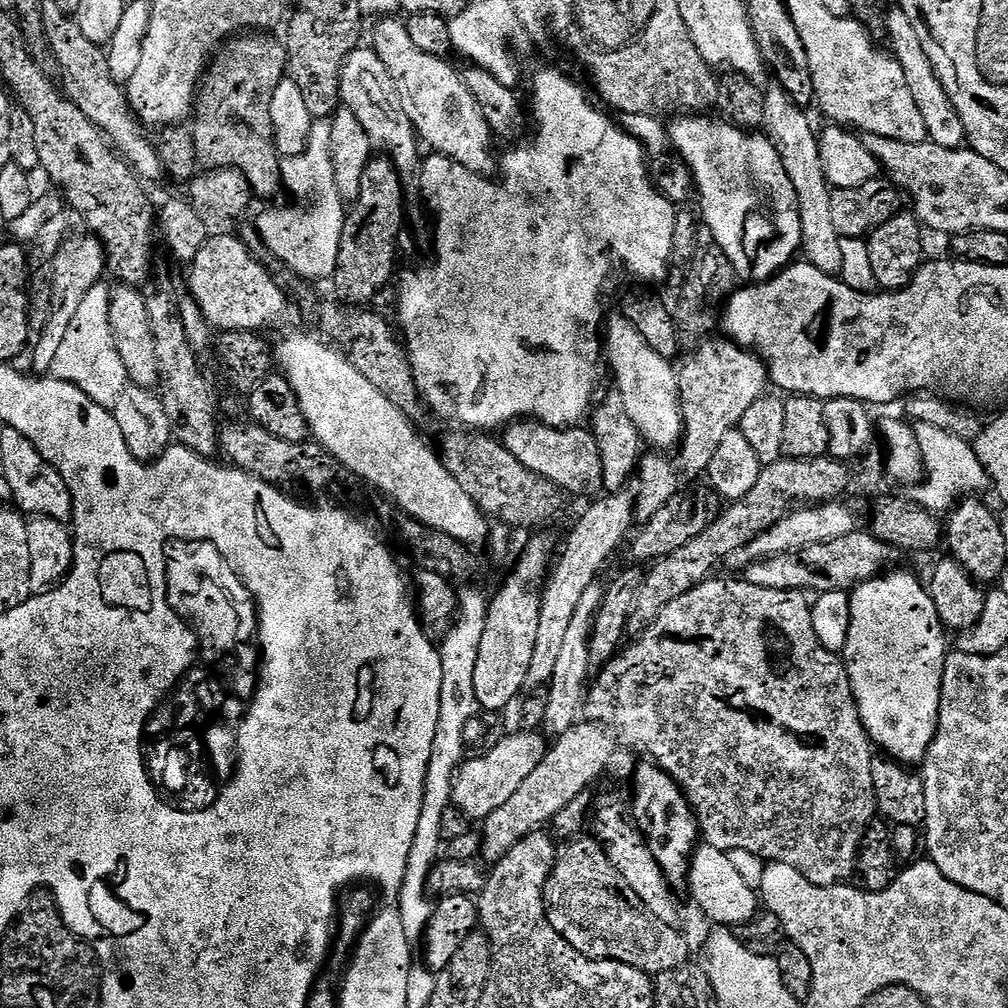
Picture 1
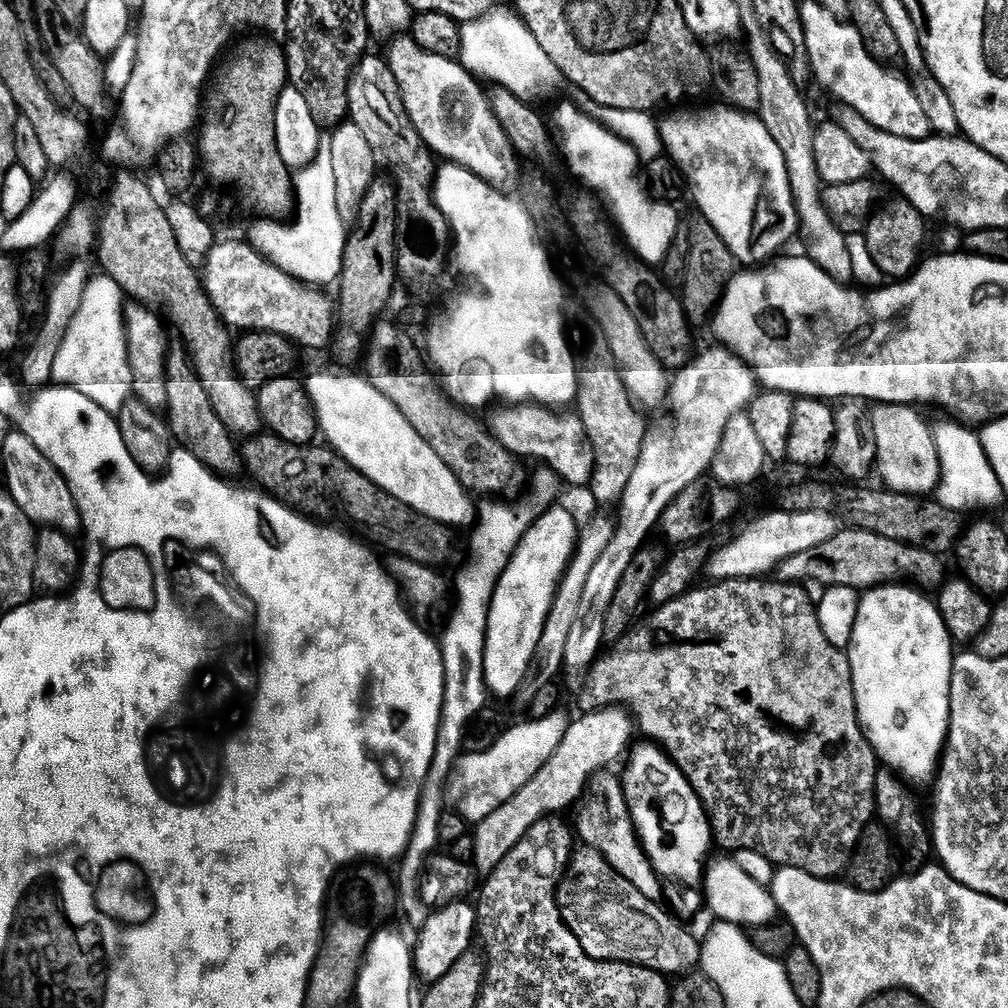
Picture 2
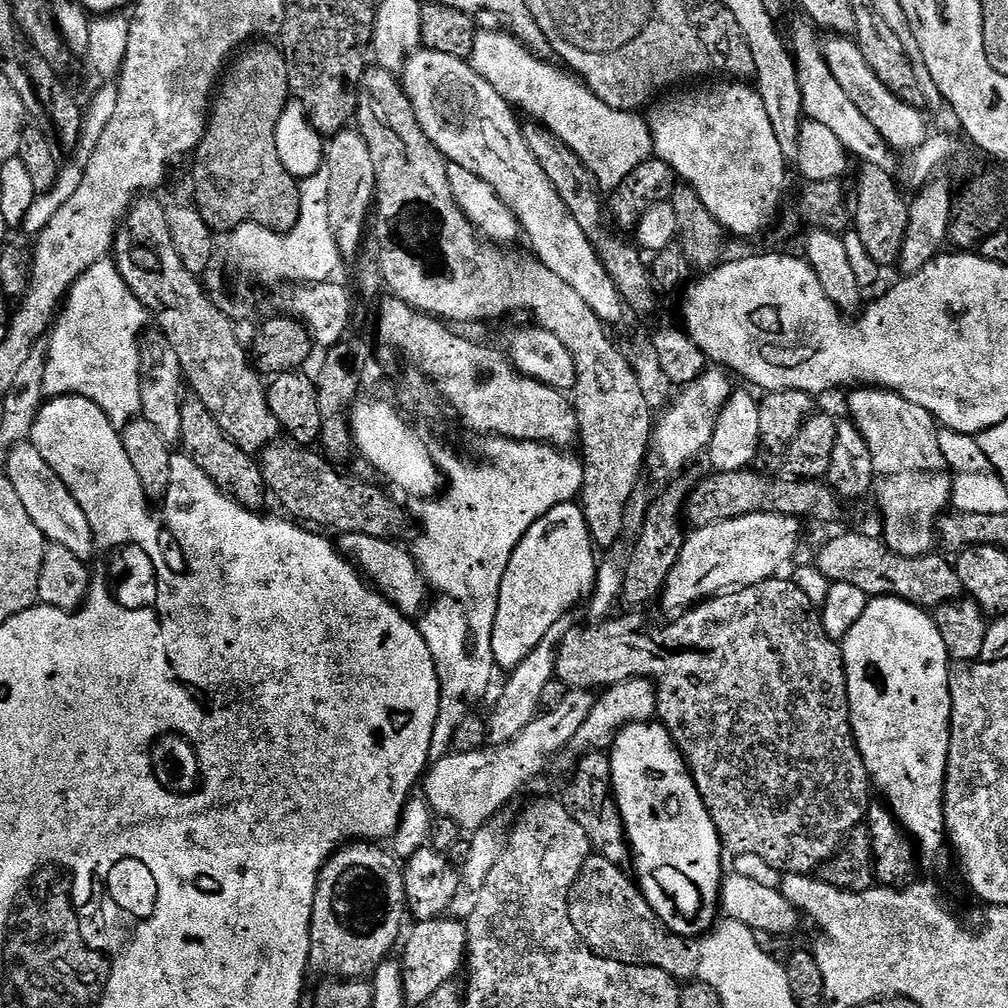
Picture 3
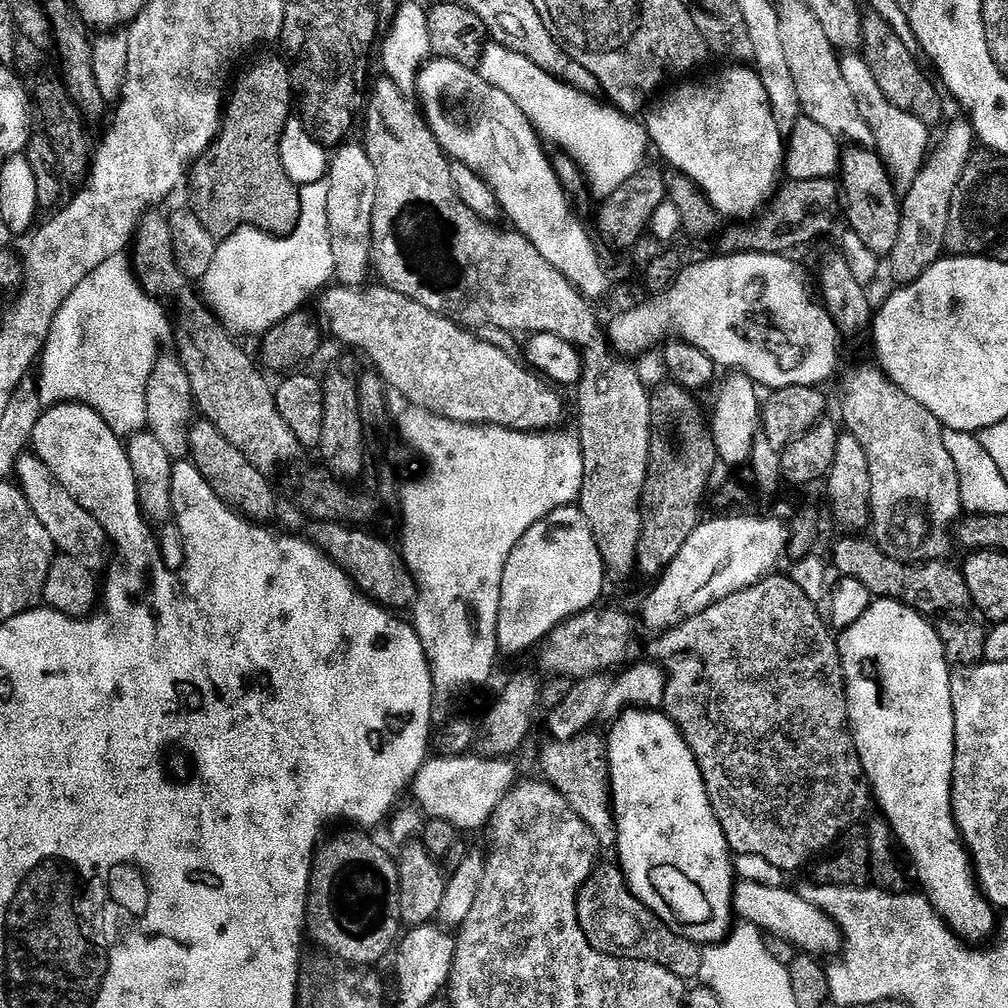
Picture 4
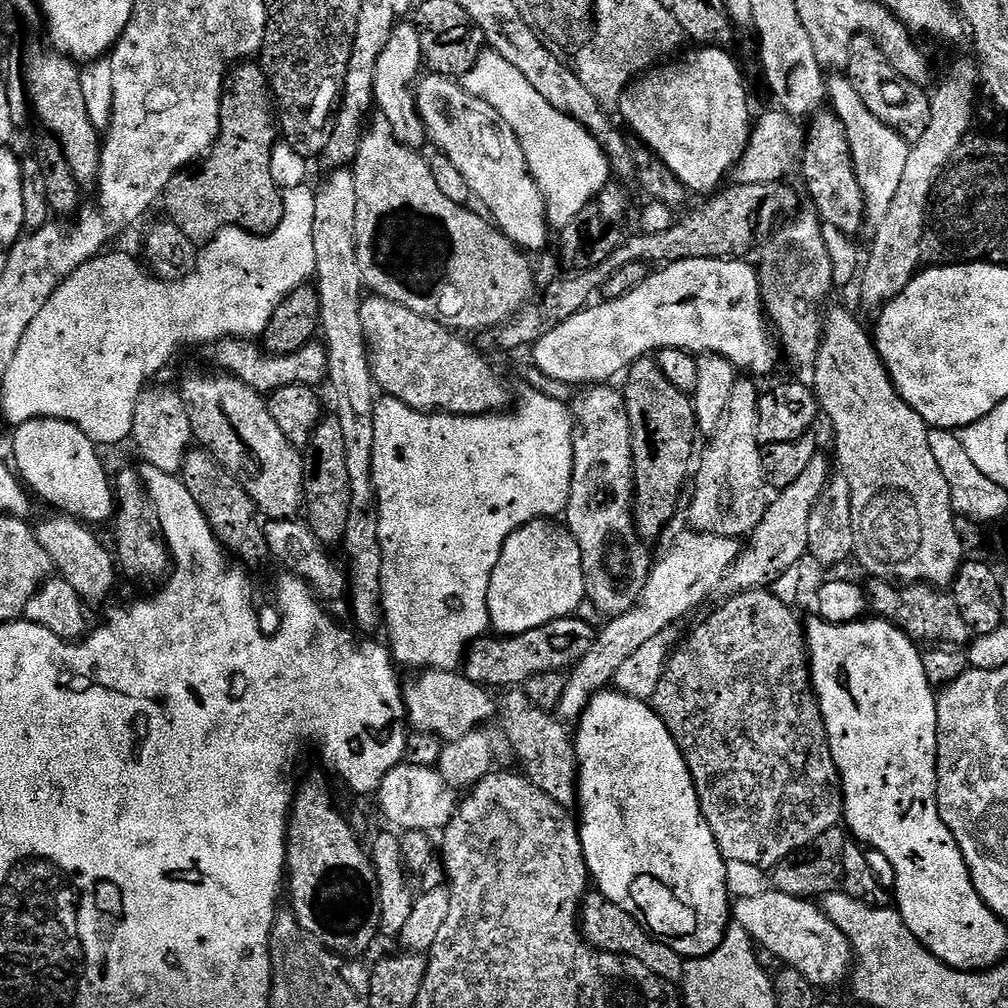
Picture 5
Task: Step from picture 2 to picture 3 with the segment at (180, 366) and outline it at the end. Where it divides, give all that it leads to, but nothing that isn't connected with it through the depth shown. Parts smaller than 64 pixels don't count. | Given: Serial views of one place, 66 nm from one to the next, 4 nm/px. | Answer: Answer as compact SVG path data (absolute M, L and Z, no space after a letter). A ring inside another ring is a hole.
M195 396L185 397L180 405L178 442L182 444L181 451L191 458L192 464L204 471L217 491L229 499L235 500L237 504L249 511L257 511L262 508L265 496L264 479L257 461L225 436L204 404Z

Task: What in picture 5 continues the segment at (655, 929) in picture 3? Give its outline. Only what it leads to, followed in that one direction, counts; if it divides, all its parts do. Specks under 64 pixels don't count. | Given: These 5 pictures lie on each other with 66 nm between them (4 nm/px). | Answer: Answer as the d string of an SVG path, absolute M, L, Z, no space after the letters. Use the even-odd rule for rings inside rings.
M592 894L587 897L586 907L582 912L582 931L588 943L599 952L631 956L633 960L640 960L665 982L678 979L684 972L685 957L671 943L657 938L627 907L615 904L605 896Z

